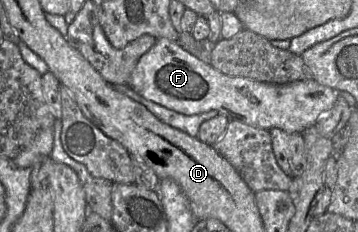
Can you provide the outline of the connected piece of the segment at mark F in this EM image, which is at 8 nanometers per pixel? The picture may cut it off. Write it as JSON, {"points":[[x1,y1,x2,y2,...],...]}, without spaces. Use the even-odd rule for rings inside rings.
{"points":[[166,38,157,39,155,45,139,59,131,74,129,86,145,99,180,114,190,116,215,110,230,120,239,120,256,128,265,130,279,128,295,133,302,133,315,125,317,120,333,107,340,92,319,84,313,78,277,85,244,77,228,76,191,55,178,42]]}

